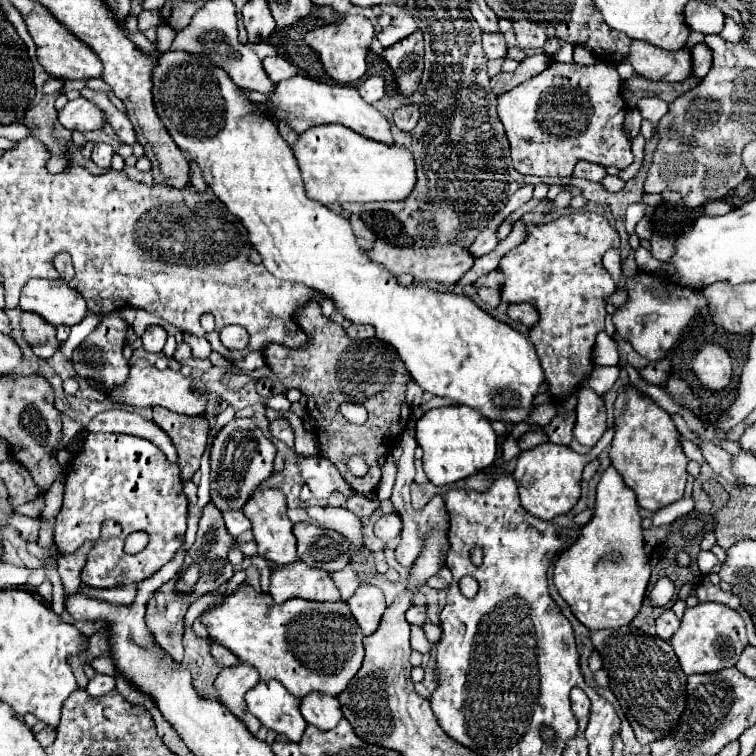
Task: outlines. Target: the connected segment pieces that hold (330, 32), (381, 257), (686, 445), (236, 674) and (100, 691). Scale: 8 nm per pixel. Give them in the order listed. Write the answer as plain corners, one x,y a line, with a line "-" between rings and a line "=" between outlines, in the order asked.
346,16
340,24
328,24
306,34
306,44
316,50
316,54
320,56
320,62
324,64
326,74
332,80
340,84
352,84
358,78
362,78
366,72
366,54
372,38
374,38
374,26
368,18
=
378,240
374,244
374,248
368,252
372,256
372,260
384,264
394,276
398,274
412,274
416,280
436,280
440,284
452,286
456,284
474,264
474,256
470,254
468,248
464,246
456,246
456,244
444,244
444,246
428,246
428,248
418,248
418,246
408,246
408,248
400,248
400,246
388,246
382,240
=
680,434
680,444
682,444
682,450
684,450
684,454
686,454
688,460
696,460
698,464
704,464
704,456
702,456
702,452
698,450
698,446
692,440
688,440
688,438
684,438
=
236,664
236,666
230,666
230,668
224,668
214,686
216,690
220,692
220,702
236,716
240,718
246,728
256,734
258,728
260,728
260,720
256,720
256,716
252,716
248,710
246,710
246,702
244,702
244,694
254,688
256,684
260,682
260,676
258,676
258,670
254,666
248,666
248,664
=
96,674
86,686
86,691
92,697
104,696
112,690
114,690
114,676
106,676
106,674

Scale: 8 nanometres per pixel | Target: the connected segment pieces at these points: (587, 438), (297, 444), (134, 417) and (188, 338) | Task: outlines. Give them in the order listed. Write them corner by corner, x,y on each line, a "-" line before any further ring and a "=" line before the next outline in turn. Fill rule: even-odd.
582,388
578,392
576,414
578,414
578,420
574,426
574,436
580,444
592,448
606,430
604,400
592,388
=
268,410
268,412
266,412
266,416
268,416
268,420
270,420
270,422
278,418
286,418
289,420
295,433
294,448
298,454
304,456
315,456
320,453
316,435
315,438
313,438
313,434
305,431
302,420
298,418
298,416
296,416
292,411
272,412
272,410
=
126,410
98,412
90,420
88,430
90,432
120,432
120,434
132,434
132,436
146,438
152,444
156,444
170,462
176,462
176,448
172,440
168,440
168,436
164,436
164,432
156,428
152,420
144,420
136,412
126,412
=
185,333
184,340
190,344
192,354
194,354
196,358
208,358
208,356
210,356
212,348
210,348
210,344
208,344
204,338
199,338
192,334

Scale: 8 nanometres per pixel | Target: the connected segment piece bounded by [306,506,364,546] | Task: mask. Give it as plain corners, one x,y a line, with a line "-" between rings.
308,506
306,512
316,524
340,532
340,534
344,534
346,538
354,540
360,546
360,542
364,538
362,536
362,522
350,510
332,508
332,506
324,506
324,508
322,506

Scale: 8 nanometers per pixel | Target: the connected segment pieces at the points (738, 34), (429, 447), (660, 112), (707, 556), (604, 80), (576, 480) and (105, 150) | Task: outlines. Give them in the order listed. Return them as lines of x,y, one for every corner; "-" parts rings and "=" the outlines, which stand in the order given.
728,18
728,20
726,20
726,26
724,26
724,30
722,30
720,36
722,36
724,40
728,40
728,42
740,42
740,40
746,36
746,30
744,30
742,24
738,24
738,22
734,22
732,18
=
446,406
426,412
418,424
416,440
424,450
424,472
434,484
452,484
488,468
496,458
498,436
492,424
474,408
468,406
=
644,98
644,100
638,100
638,110
644,120
652,122
652,126
658,128
660,118
668,112
668,104
664,104
660,98
=
700,552
700,556
698,556
698,566
700,566
702,574
710,574
716,562
718,562
718,558
712,552
=
554,62
528,82
498,96
498,118
504,124
506,138
510,142
514,168
530,176
572,176
572,170
580,160
602,164
604,168
628,168
634,162
634,156
624,132
622,110
626,118
628,106
622,98
622,78
618,76
616,66
604,62
596,62
592,66
=
552,442
540,444
532,450
522,450
514,470
514,480
518,484
518,494
524,510
540,520
554,520
556,516
570,512
582,494
582,486
580,486
582,470
588,462
596,460
598,454
600,450
594,448
582,456
570,450
568,446
560,446
=
94,144
94,148
92,148
92,162
96,166
110,168
112,154
114,154
114,148
110,144

